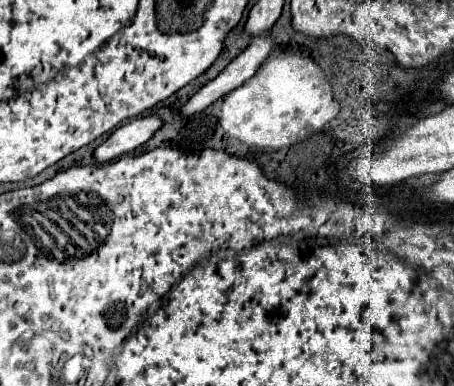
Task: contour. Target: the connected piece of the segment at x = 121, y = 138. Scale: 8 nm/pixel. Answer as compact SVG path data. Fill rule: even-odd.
M158 117L134 119L118 127L98 149L94 149L92 157L96 163L108 163L146 143L160 127L162 127L162 121Z

